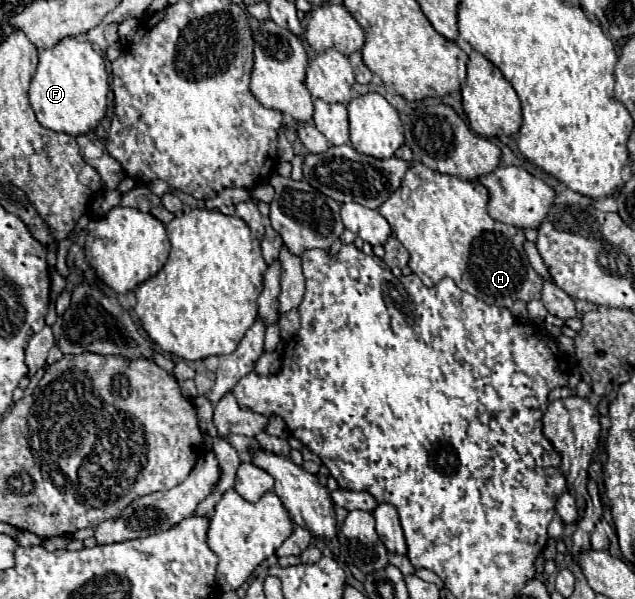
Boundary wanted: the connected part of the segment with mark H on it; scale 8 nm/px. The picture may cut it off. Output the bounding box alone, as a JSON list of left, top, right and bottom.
[379,160,543,308]

